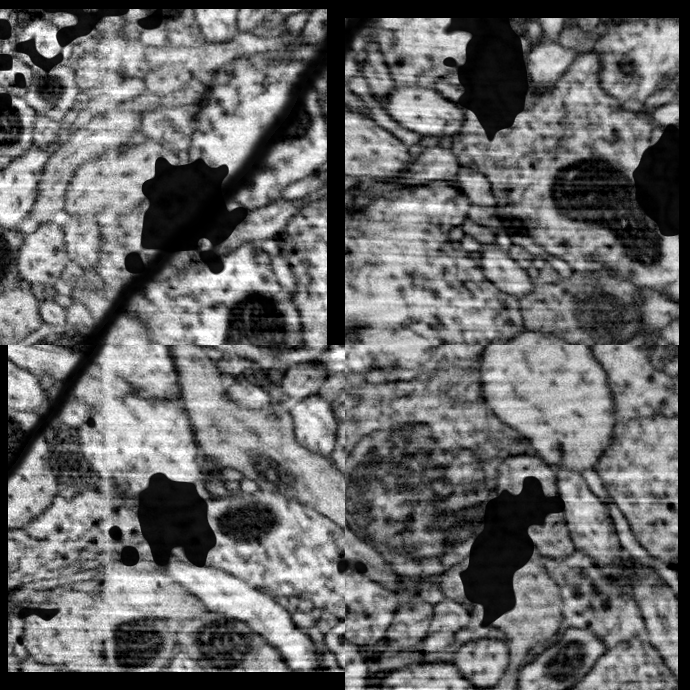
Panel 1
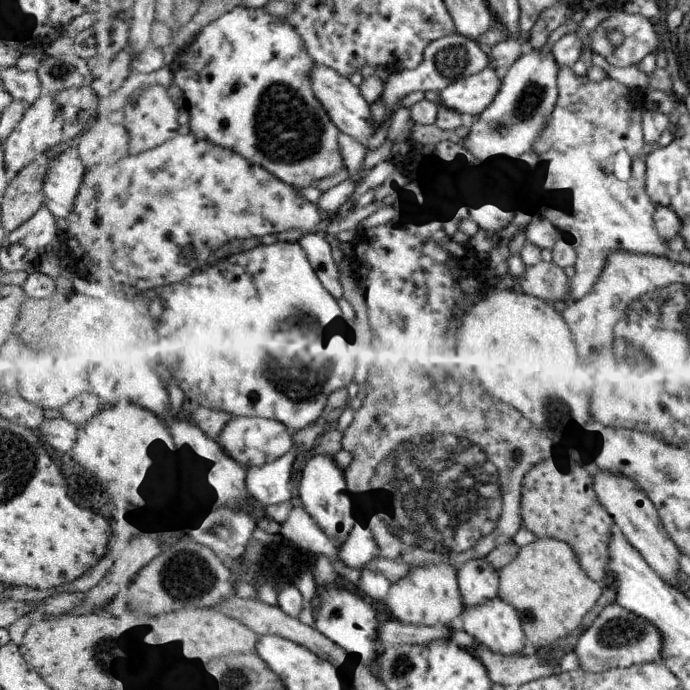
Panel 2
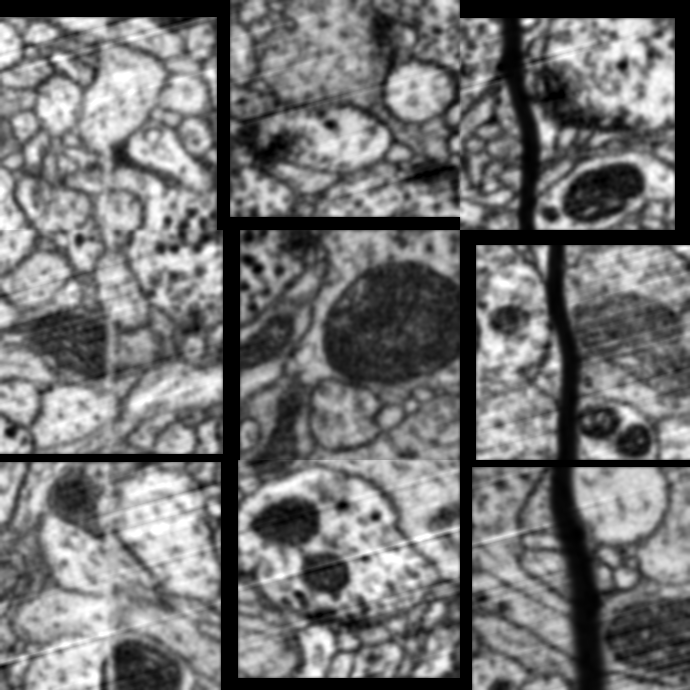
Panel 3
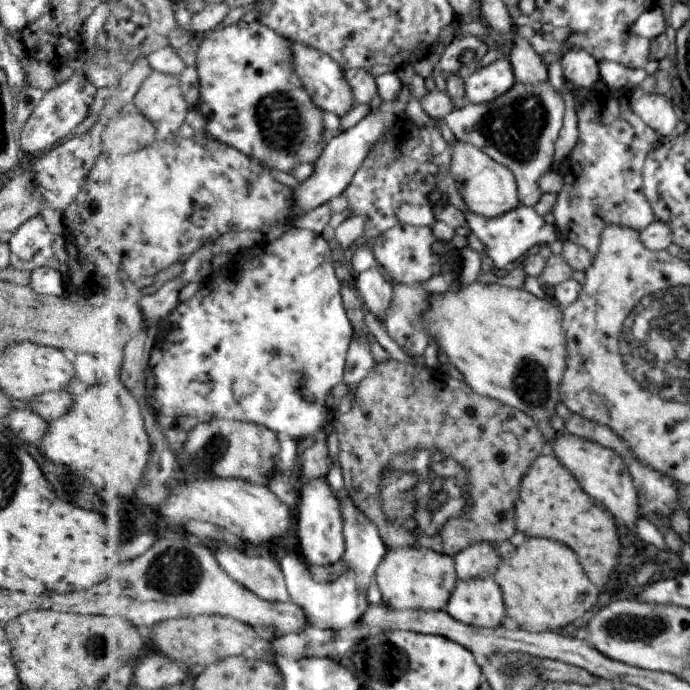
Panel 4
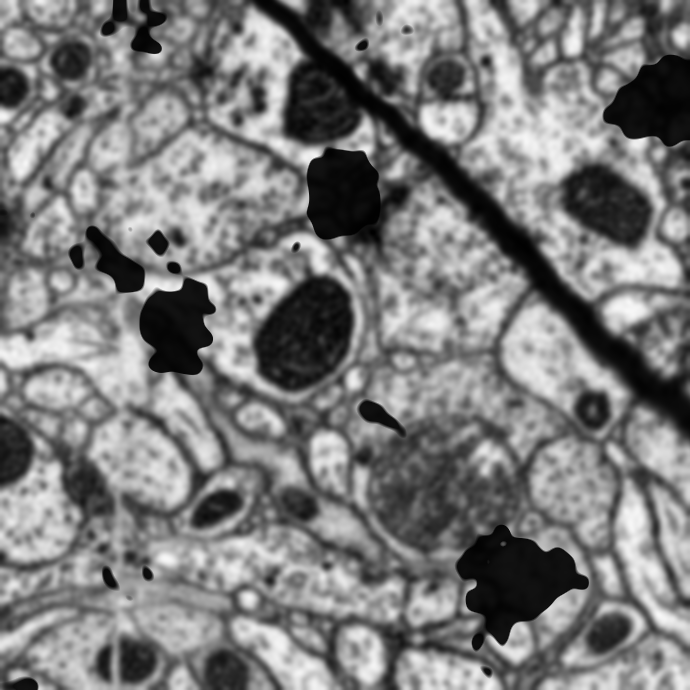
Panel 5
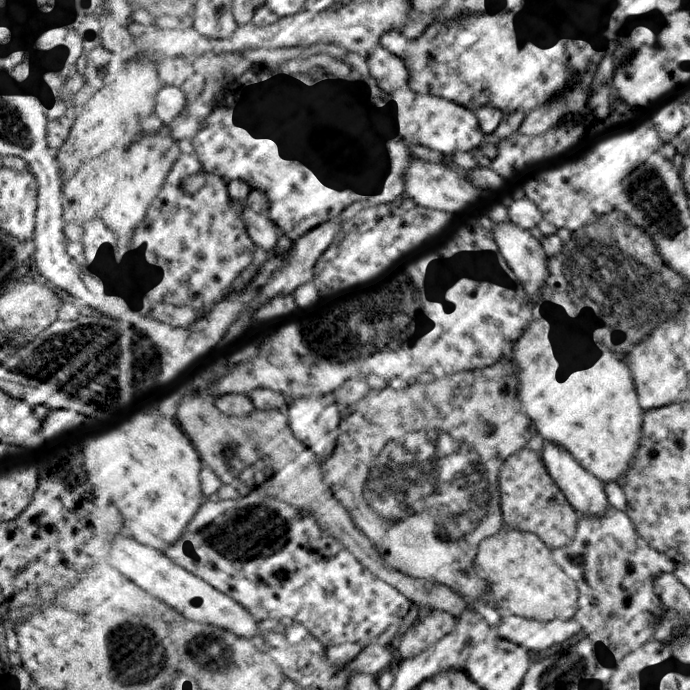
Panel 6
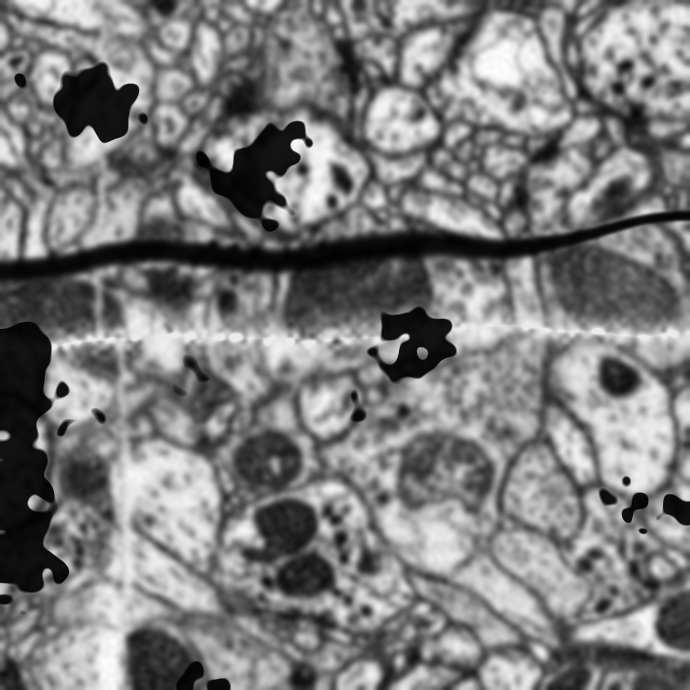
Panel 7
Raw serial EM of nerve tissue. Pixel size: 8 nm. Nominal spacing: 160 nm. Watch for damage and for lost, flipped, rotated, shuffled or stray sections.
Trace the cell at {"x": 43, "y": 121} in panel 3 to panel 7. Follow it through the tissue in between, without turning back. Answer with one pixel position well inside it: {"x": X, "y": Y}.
{"x": 51, "y": 78}

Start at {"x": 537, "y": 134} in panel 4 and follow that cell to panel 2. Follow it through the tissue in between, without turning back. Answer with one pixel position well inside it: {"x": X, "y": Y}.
{"x": 529, "y": 96}

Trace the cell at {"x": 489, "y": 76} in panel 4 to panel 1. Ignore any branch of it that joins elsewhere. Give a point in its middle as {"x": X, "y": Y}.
{"x": 424, "y": 110}

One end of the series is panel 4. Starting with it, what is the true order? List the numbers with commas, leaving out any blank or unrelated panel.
4, 2, 5, 1, 6, 7, 3

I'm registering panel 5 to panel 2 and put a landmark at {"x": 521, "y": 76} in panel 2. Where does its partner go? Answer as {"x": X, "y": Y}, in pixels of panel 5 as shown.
{"x": 516, "y": 90}

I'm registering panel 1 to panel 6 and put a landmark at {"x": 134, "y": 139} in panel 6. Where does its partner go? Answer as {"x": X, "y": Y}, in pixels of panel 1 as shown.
{"x": 128, "y": 151}

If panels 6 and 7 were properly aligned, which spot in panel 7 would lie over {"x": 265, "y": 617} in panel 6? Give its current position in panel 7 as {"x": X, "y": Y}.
{"x": 280, "y": 616}

